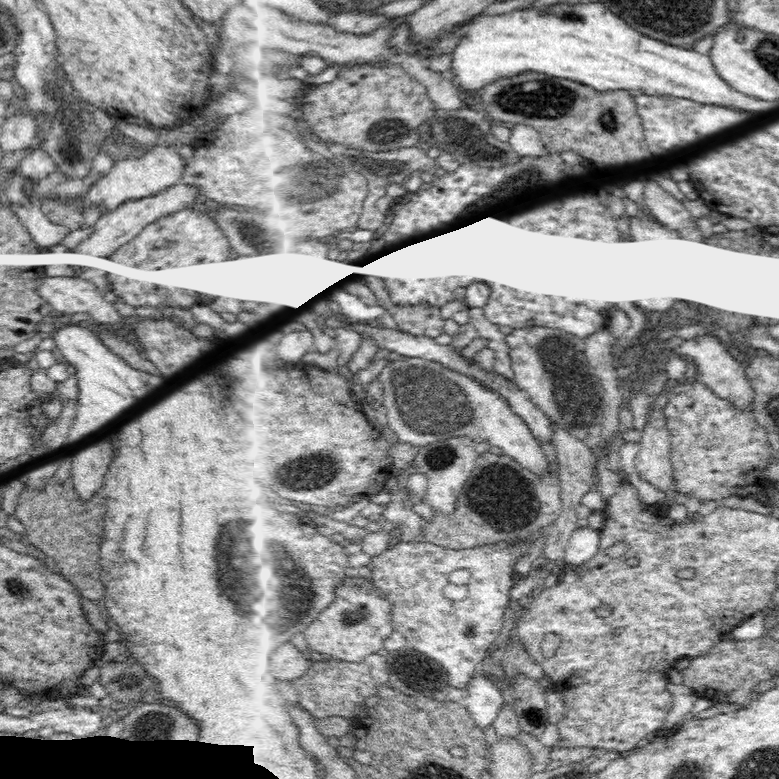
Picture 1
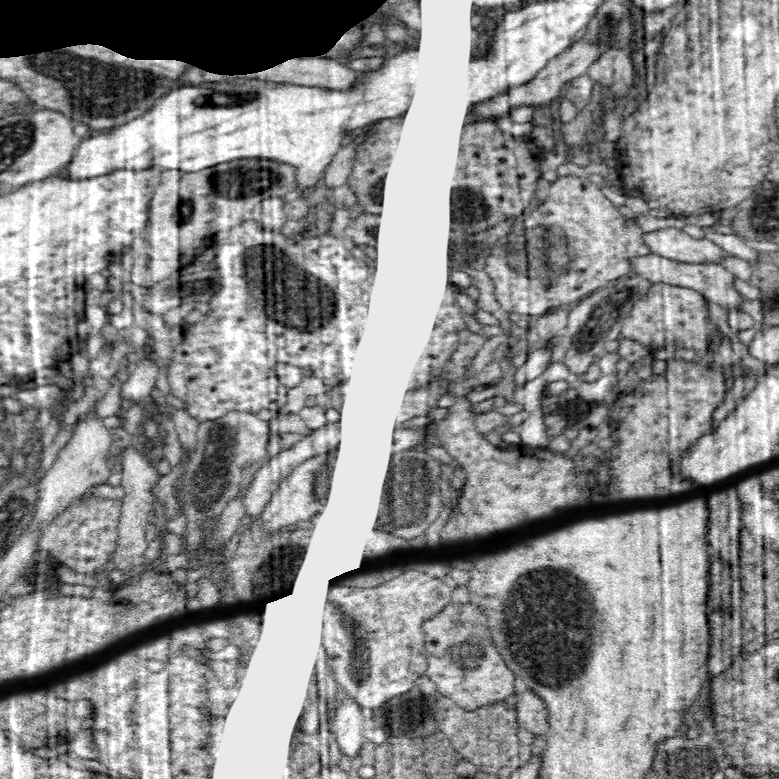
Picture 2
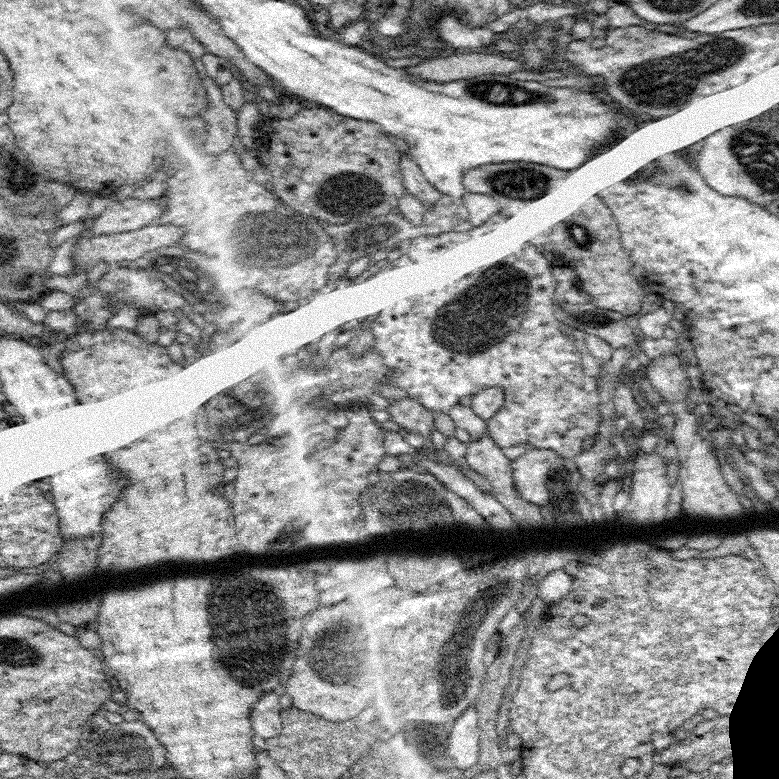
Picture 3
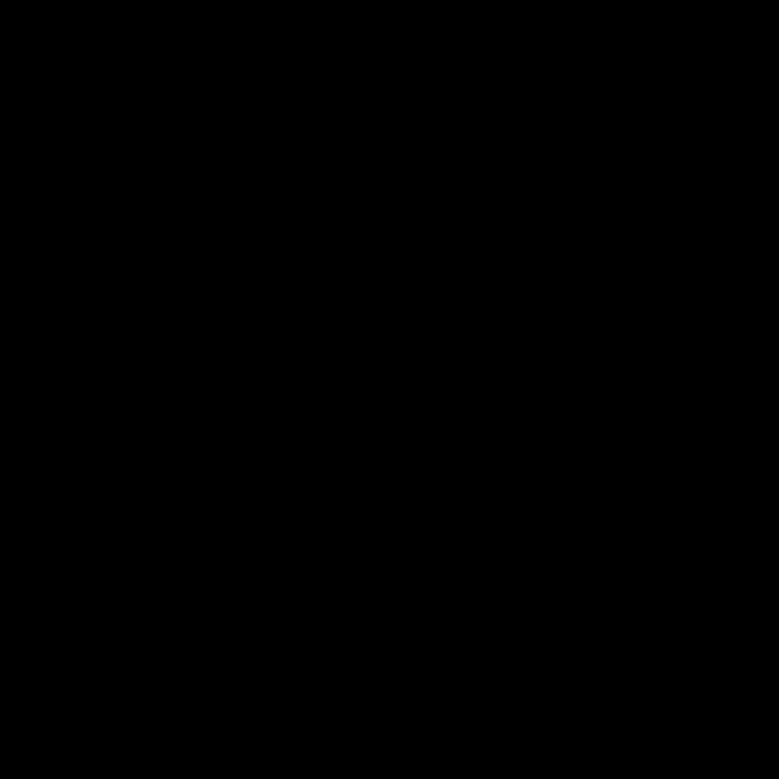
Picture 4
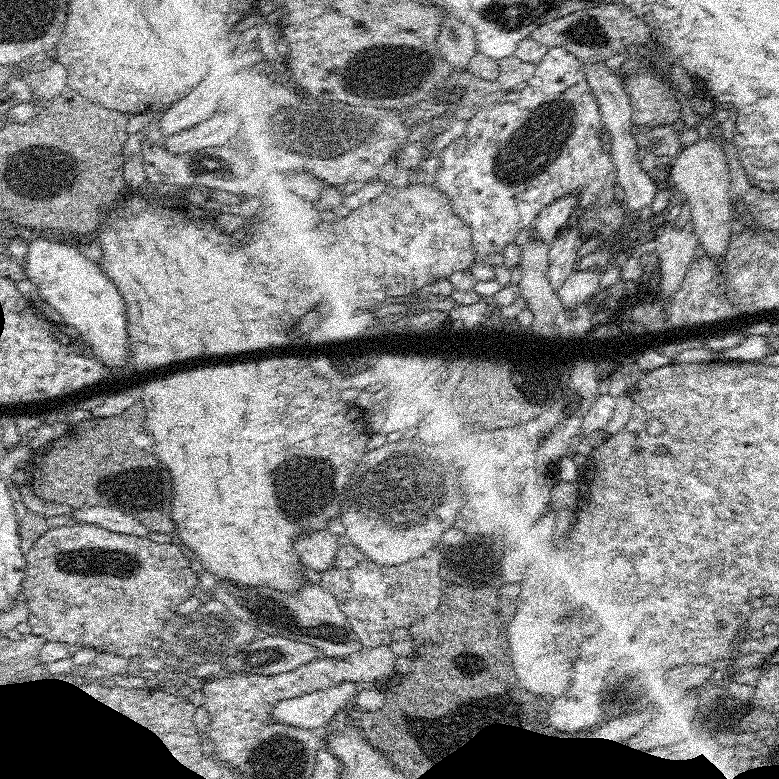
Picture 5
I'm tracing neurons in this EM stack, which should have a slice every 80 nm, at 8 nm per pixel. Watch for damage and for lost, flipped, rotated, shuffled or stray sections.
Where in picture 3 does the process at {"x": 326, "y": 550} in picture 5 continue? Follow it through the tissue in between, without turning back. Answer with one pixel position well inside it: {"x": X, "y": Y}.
{"x": 266, "y": 721}

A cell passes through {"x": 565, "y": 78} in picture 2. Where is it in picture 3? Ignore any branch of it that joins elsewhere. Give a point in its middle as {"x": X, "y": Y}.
{"x": 165, "y": 9}

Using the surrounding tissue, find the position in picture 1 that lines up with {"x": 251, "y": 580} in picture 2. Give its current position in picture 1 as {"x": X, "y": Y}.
{"x": 534, "y": 497}

